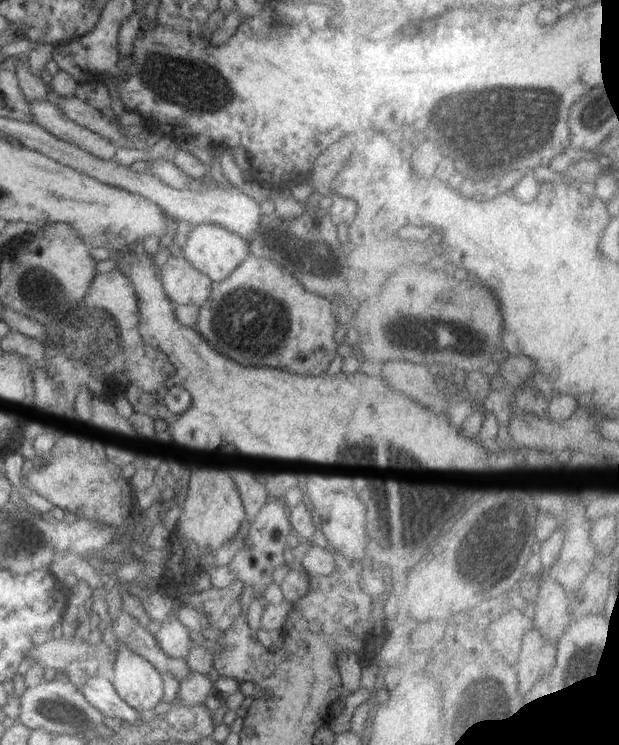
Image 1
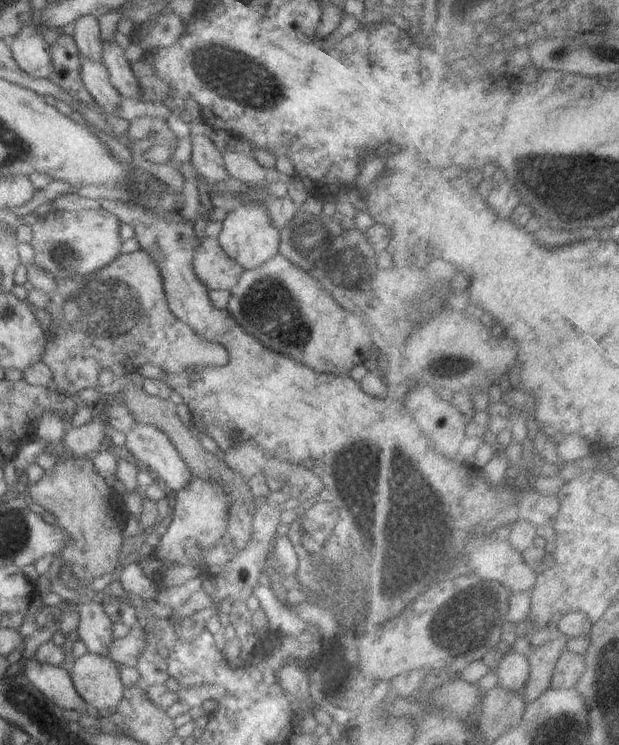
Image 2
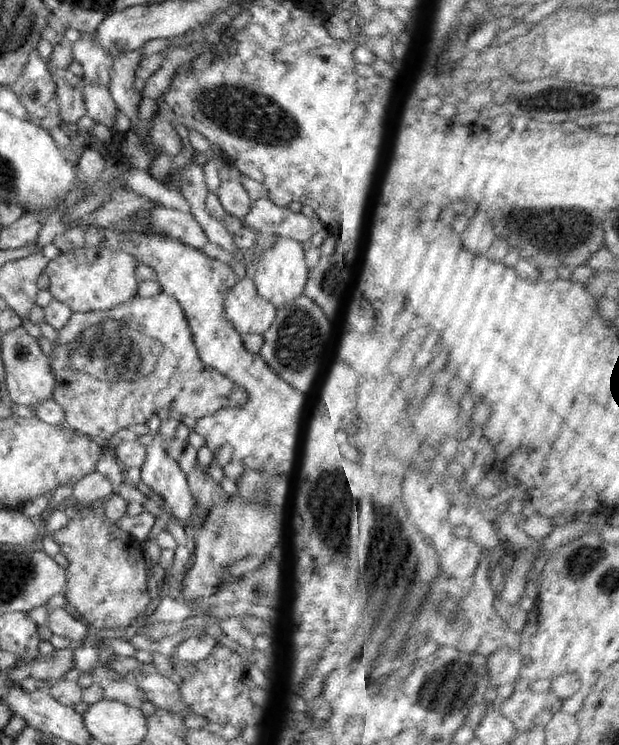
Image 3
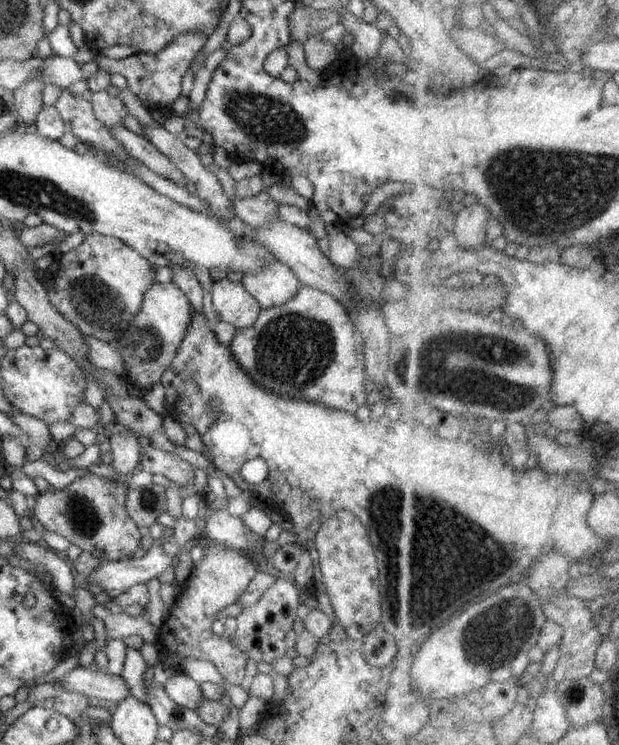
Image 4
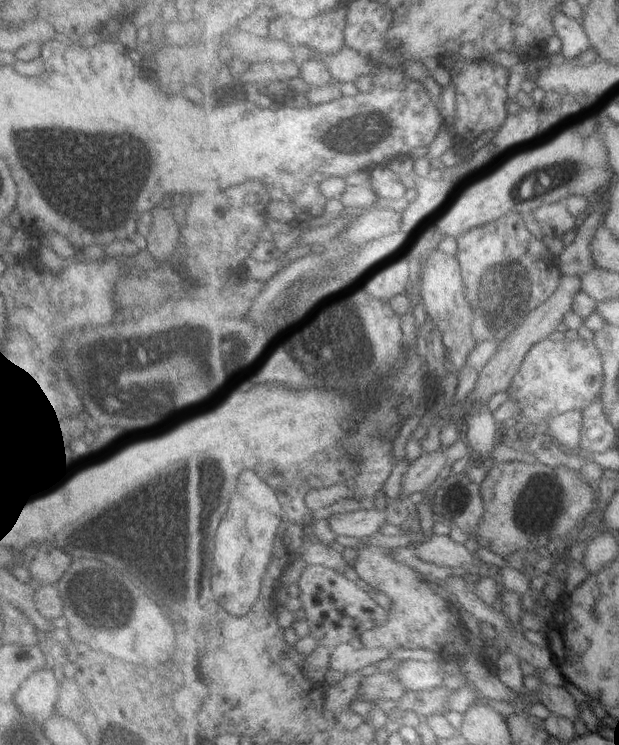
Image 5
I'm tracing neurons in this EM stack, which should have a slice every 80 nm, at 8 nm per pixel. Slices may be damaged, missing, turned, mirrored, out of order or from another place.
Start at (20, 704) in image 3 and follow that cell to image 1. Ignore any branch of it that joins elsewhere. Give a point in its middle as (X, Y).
(98, 694)

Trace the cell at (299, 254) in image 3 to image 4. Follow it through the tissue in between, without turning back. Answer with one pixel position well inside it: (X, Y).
(274, 284)

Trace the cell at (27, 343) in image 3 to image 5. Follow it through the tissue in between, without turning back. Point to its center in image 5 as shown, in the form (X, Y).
(558, 377)

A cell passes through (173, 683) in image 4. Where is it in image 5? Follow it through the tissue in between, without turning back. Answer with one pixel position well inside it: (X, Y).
(417, 675)

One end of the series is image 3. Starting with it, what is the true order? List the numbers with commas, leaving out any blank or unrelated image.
3, 2, 1, 4, 5

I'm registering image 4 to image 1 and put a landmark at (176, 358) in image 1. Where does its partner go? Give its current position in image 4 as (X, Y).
(215, 369)

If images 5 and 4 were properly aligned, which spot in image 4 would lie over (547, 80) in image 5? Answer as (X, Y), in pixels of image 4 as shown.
(88, 75)

